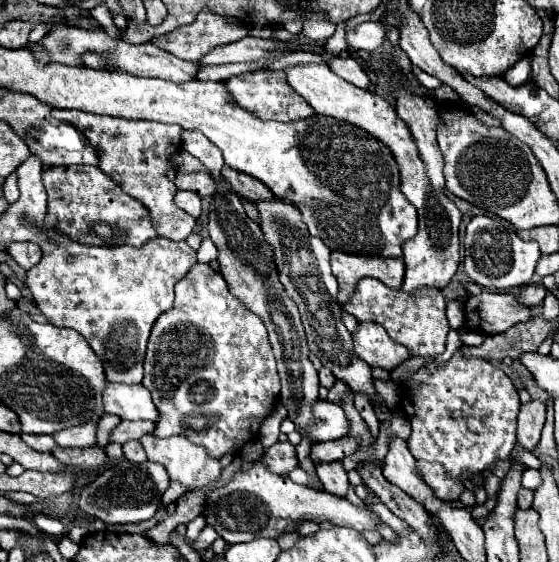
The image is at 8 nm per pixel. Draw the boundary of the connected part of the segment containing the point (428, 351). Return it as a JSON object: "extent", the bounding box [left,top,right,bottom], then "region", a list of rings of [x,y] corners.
{"extent":[343,278,449,358],"region":[[[363,278],[353,298],[343,306],[359,322],[377,322],[397,344],[407,344],[411,356],[435,358],[445,350],[449,322],[445,318],[445,300],[441,290],[425,290],[421,298],[409,298],[403,290],[391,290],[375,278]]]}

